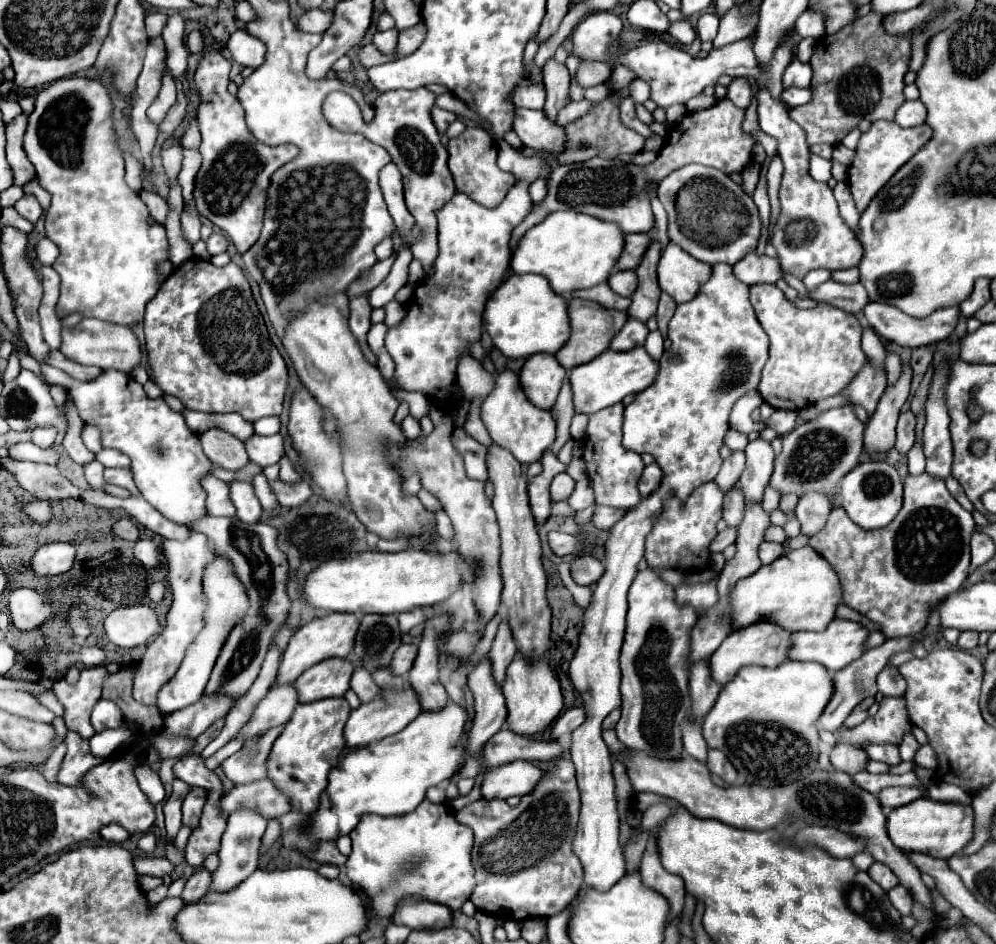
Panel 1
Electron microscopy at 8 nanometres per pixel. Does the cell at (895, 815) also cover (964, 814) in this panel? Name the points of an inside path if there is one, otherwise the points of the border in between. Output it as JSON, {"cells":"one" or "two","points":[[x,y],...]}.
{"cells":"one","points":[[927,827]]}

